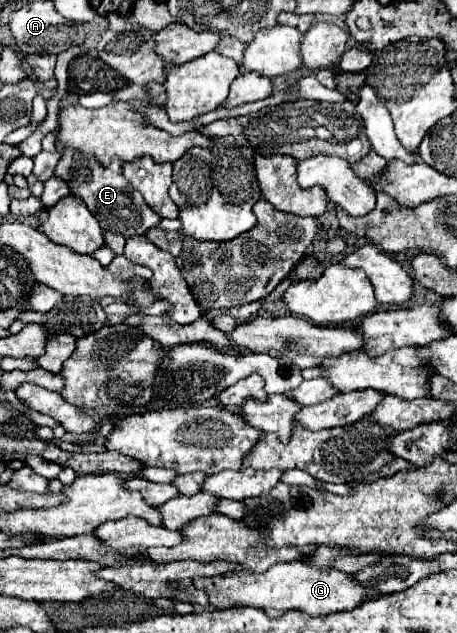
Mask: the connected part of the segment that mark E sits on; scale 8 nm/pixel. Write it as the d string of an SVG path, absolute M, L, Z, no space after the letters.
M41 151L37 157L33 157L33 161L35 161L33 175L39 177L39 181L47 181L49 177L53 177L53 171L57 177L65 177L65 181L69 181L71 193L85 201L85 205L97 217L103 231L119 233L125 239L131 239L135 235L143 235L147 229L155 227L161 221L161 217L145 203L143 195L139 191L135 191L131 187L131 183L123 177L119 159L111 159L109 167L101 167L95 157L89 157L85 153L63 153L63 157L61 159L59 157L61 157L59 151L53 151L53 153Z

